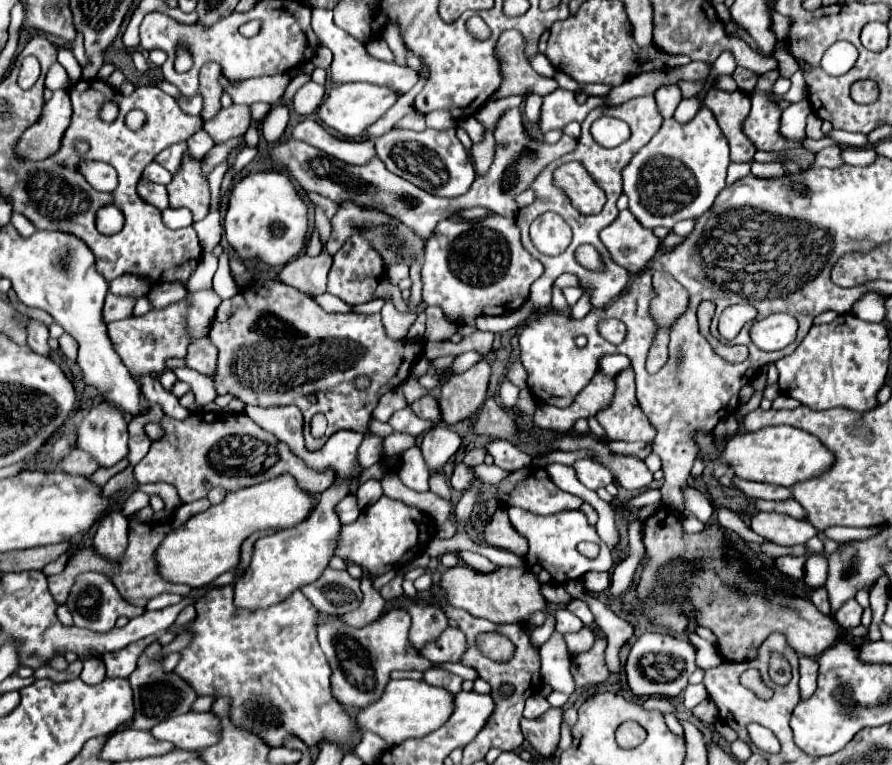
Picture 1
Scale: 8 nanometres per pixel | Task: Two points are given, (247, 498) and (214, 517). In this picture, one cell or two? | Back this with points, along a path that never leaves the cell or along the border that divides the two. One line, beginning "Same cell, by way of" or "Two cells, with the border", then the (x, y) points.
Same cell, by way of (233, 513)

